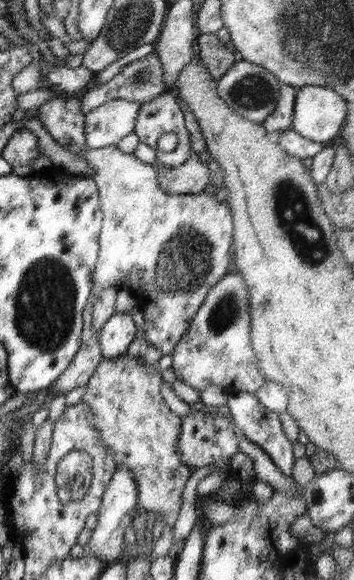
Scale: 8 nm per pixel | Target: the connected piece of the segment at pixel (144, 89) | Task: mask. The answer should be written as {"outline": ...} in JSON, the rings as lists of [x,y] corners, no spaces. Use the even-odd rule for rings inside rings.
{"outline":[[[156,54],[141,57],[126,65],[108,83],[92,90],[87,89],[81,98],[81,110],[86,115],[107,101],[115,99],[135,101],[141,106],[168,91],[162,78],[164,71],[159,57],[156,57]]]}

